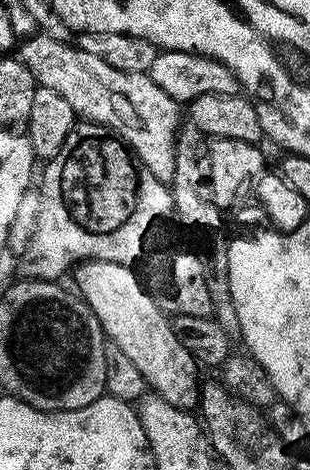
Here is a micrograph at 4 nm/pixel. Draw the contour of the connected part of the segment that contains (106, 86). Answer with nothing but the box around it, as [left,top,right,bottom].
[17,33,181,184]

